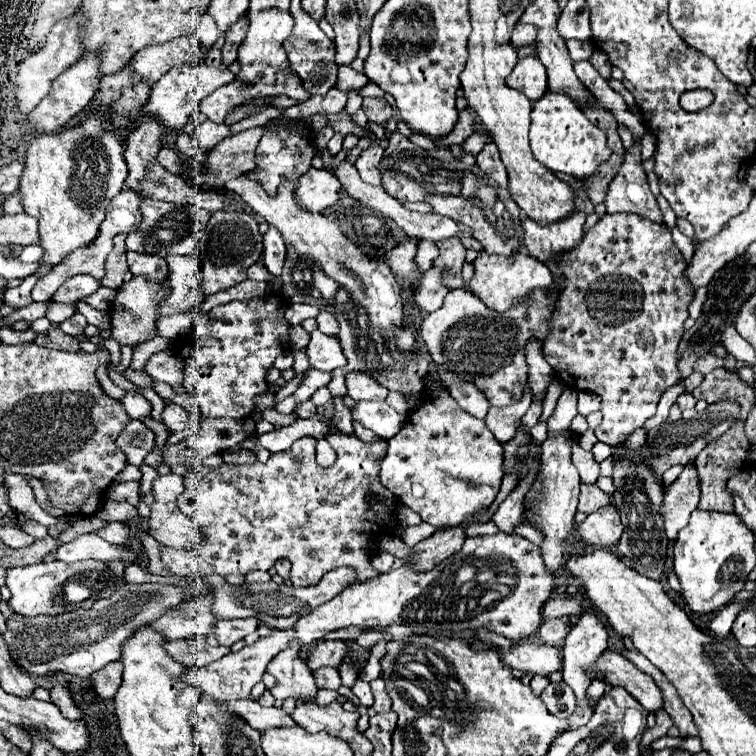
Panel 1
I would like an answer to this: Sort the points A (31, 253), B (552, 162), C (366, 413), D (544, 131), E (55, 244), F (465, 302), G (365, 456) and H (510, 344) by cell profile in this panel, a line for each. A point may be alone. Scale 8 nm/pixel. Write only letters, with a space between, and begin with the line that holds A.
A
B D
C
E
F H
G

